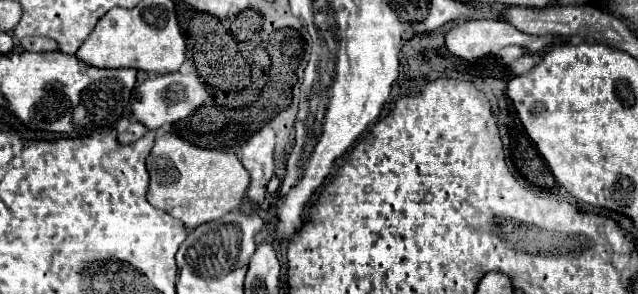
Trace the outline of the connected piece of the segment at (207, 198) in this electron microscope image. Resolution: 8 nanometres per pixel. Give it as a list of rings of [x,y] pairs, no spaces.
[[[165,133],[155,141],[151,155],[147,157],[147,171],[151,177],[147,201],[183,221],[187,229],[217,221],[225,213],[239,209],[249,185],[249,173],[235,153],[201,149],[175,133]]]

